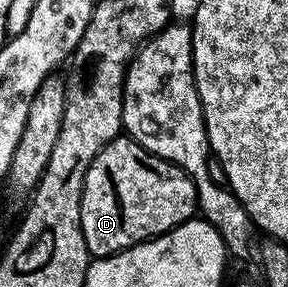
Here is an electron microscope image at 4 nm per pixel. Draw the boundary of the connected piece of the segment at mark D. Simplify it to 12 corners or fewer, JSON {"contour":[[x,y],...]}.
{"contour":[[114,139],[84,177],[94,257],[195,218],[175,163]]}

